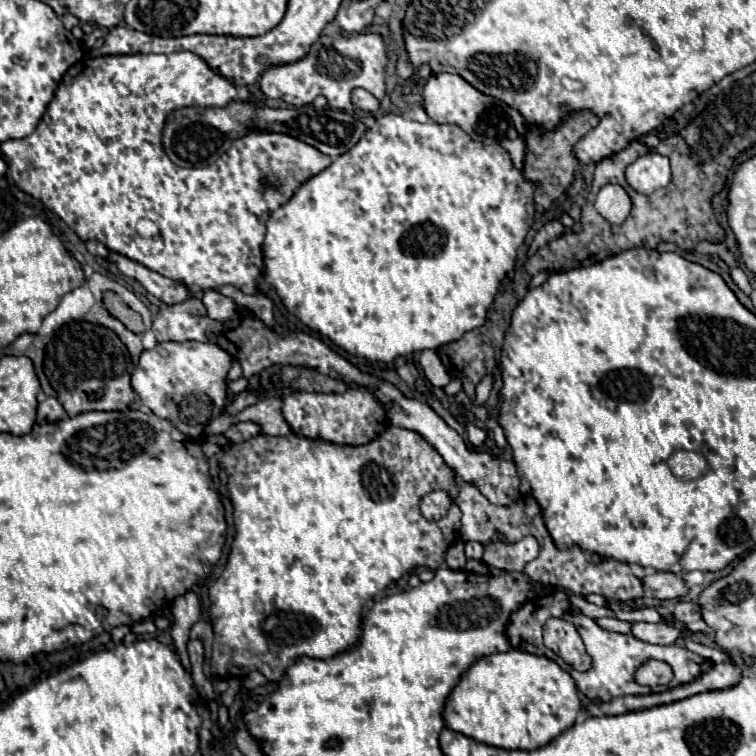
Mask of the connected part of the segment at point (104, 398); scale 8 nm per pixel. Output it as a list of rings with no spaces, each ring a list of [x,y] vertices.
[[[74,321],[56,331],[46,345],[46,377],[70,417],[82,411],[122,411],[134,399],[130,373],[134,365],[126,347],[106,327]]]

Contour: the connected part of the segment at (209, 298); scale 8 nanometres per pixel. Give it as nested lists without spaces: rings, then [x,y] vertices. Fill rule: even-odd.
[[[214,289],[204,291],[202,303],[212,319],[230,319],[230,315],[236,313],[236,303]]]

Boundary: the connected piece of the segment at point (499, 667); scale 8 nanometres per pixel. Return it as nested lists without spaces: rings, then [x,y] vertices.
[[[512,649],[478,659],[454,687],[444,719],[446,727],[500,749],[538,749],[570,729],[580,713],[578,687],[558,663]]]

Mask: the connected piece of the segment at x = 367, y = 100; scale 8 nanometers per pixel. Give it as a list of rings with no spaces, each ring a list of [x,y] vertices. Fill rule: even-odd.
[[[354,89],[352,91],[352,103],[366,113],[376,113],[380,109],[380,101],[372,93],[368,93],[366,89]]]

